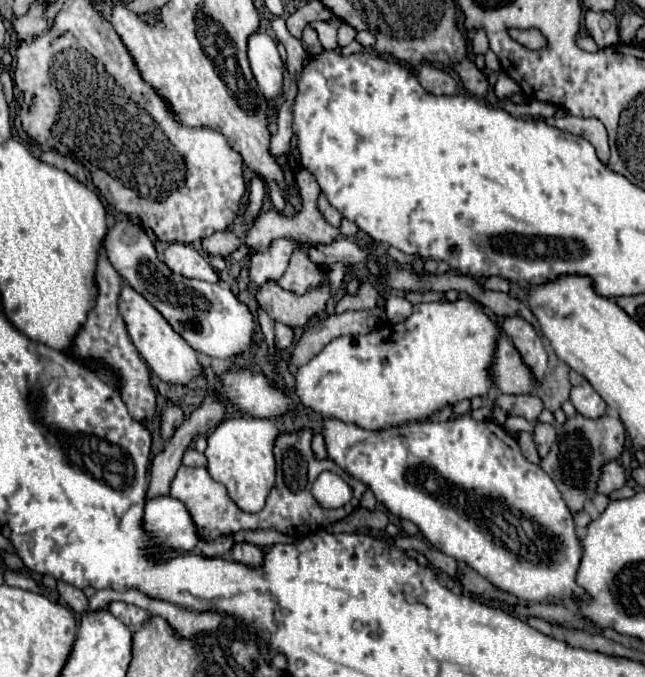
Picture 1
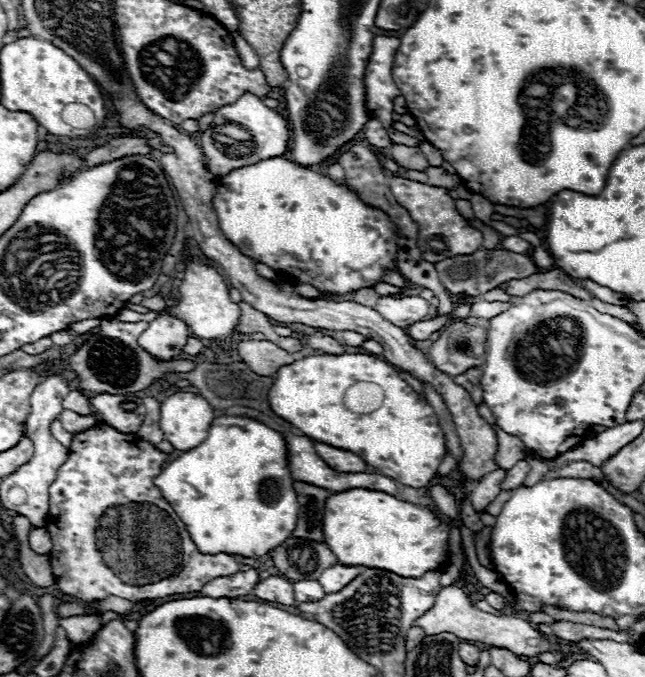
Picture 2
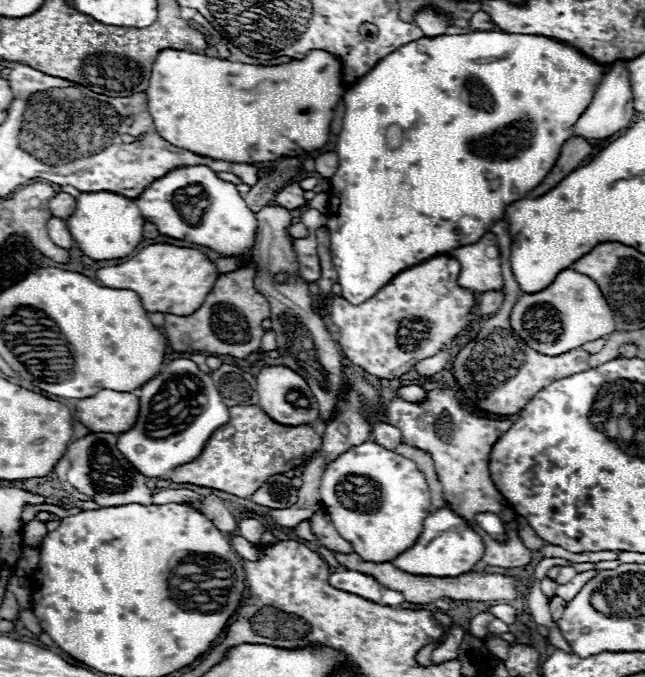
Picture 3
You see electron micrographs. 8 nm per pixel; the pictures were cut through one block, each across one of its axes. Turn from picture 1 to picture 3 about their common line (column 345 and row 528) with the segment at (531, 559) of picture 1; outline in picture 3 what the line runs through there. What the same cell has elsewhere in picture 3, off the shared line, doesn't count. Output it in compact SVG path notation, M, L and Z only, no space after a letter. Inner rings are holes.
M450 508L432 512L422 526L422 532L412 548L402 552L398 558L392 560L396 568L404 568L404 572L416 572L420 576L460 576L464 572L470 572L476 562L484 554L484 542L482 538L466 524L464 518L454 514Z

